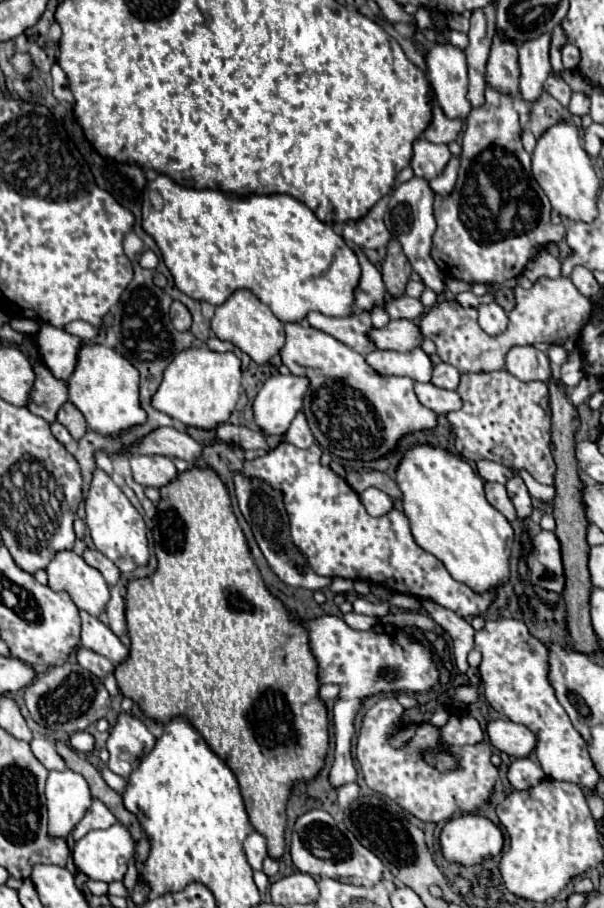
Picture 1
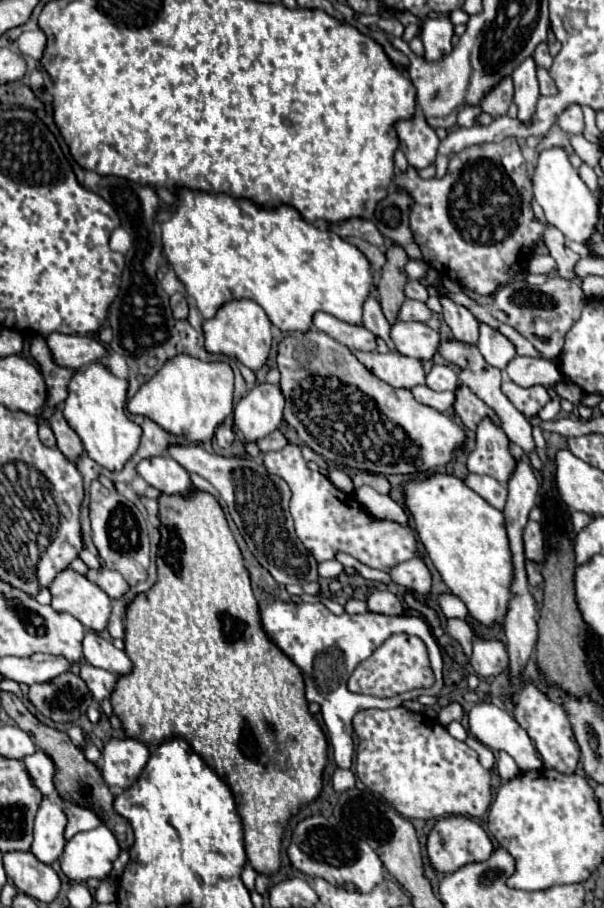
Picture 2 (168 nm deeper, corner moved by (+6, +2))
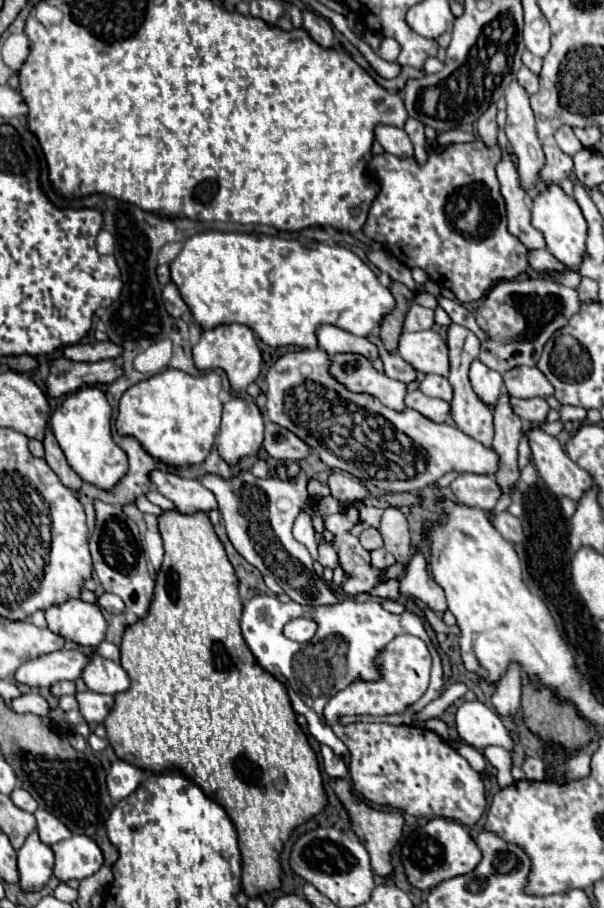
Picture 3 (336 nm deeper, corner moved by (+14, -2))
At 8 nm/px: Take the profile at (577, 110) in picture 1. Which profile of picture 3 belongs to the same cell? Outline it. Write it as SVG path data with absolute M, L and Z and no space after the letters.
M563 126L561 130L557 130L555 132L555 142L569 156L573 156L575 152L579 152L583 148L583 144L579 142L579 138L575 136L575 132L573 132L571 126Z

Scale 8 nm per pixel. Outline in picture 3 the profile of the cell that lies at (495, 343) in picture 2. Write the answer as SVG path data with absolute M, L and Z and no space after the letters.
M479 358L473 360L473 364L471 364L469 380L481 402L493 404L501 396L503 376L497 374L497 370L489 370L489 366L485 366Z

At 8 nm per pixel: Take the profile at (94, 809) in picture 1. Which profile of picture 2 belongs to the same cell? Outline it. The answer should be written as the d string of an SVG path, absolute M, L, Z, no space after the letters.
M65 806L65 816L67 816L67 826L65 826L65 840L73 838L77 832L93 830L101 822L91 810L81 810L79 806Z

